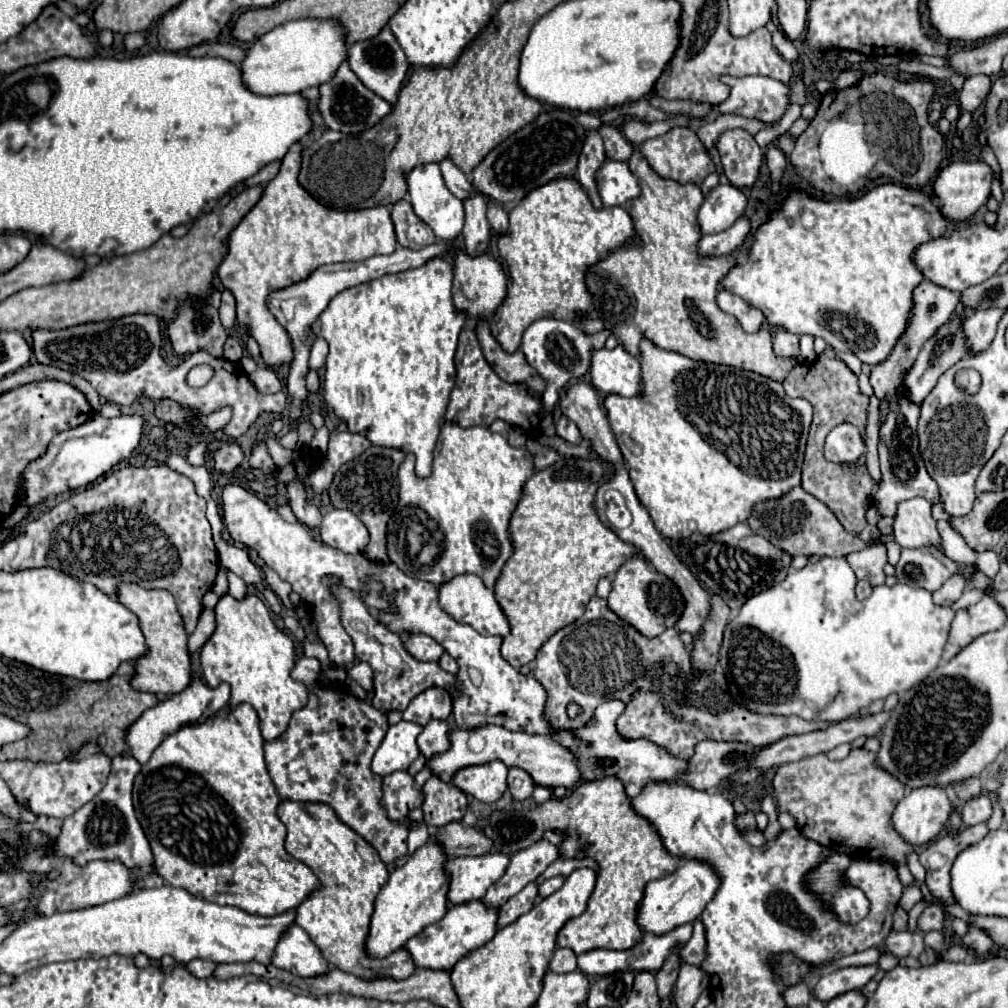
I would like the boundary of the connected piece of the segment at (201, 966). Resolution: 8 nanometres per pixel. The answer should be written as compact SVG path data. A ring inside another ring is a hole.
M192 960L190 964L186 964L186 968L188 968L194 976L198 976L198 978L208 978L208 976L214 974L216 964L212 964L212 962L208 962L208 960Z

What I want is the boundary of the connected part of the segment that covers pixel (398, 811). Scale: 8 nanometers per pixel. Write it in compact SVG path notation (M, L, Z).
M392 772L382 778L380 804L390 820L408 822L410 830L418 828L418 822L412 822L408 816L418 808L418 804L422 806L422 802L424 794L414 788L414 778L408 772Z

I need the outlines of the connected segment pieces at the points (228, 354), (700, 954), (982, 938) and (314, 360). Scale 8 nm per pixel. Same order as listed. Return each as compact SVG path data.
M228 336L226 344L224 344L224 358L226 358L226 360L232 360L232 362L238 362L238 360L242 358L242 346L240 346L240 342L238 342L236 338L232 338L232 336Z
M700 918L694 920L694 934L684 944L680 958L686 964L694 964L694 966L700 966L704 962L704 958L706 958L706 930L704 930L704 924L700 922Z
M968 926L968 932L962 936L962 944L972 948L976 954L986 954L992 950L994 940L990 938L990 934L984 928Z
M318 336L312 346L312 352L310 352L310 368L314 368L314 370L322 368L326 354L328 354L328 342L322 336Z

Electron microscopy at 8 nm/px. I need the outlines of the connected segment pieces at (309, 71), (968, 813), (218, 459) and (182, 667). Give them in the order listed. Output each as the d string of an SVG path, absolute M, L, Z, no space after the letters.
M312 18L292 20L282 26L276 26L274 30L270 30L262 38L258 38L254 44L250 44L246 58L240 64L242 82L250 92L262 94L262 96L296 94L304 88L320 86L324 80L330 80L332 72L336 72L336 68L340 66L340 60L348 58L346 50L348 50L348 46L344 42L344 30L336 20L312 20Z
M986 794L968 800L964 804L964 808L962 808L962 822L966 826L978 824L978 822L986 822L990 816L992 816L992 800Z
M222 444L218 450L212 452L212 458L218 472L234 472L241 465L244 452L238 444Z
M120 582L116 600L138 616L148 646L148 652L134 662L134 676L130 680L132 688L164 696L182 692L190 682L190 656L186 648L188 634L184 632L172 594L166 590L146 590L134 582Z

